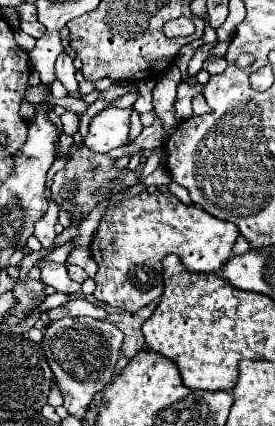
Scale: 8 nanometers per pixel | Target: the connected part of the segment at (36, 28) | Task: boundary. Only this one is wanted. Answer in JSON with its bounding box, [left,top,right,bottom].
[21,21,45,39]

